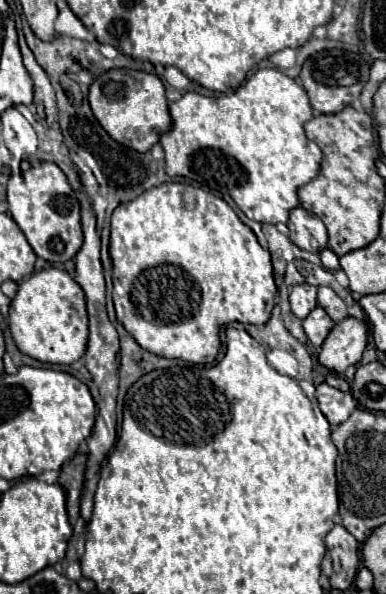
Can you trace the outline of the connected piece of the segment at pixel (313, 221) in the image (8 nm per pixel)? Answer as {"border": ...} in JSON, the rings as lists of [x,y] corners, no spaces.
{"border":[[[295,207],[291,211],[291,217],[289,217],[289,239],[299,247],[299,249],[305,249],[305,251],[311,251],[311,253],[321,253],[325,247],[327,247],[327,229],[323,225],[323,221],[305,211],[303,207]]]}

